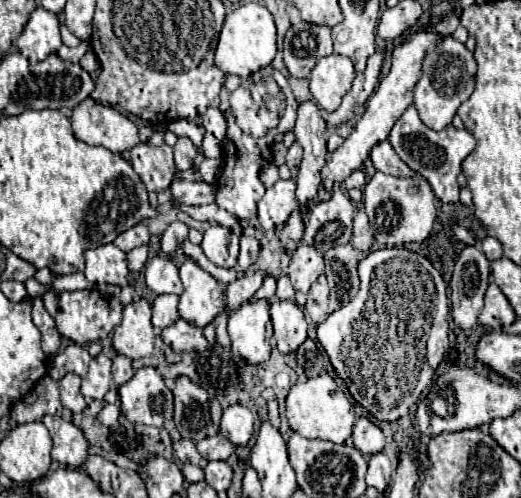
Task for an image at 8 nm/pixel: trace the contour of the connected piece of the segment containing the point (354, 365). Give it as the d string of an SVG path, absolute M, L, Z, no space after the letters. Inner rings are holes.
M405 248L369 252L359 262L359 278L361 286L357 296L347 306L331 312L325 322L317 326L317 338L355 402L361 404L375 420L395 422L407 416L411 406L417 404L421 392L429 386L445 356L449 334L445 282L427 258Z

